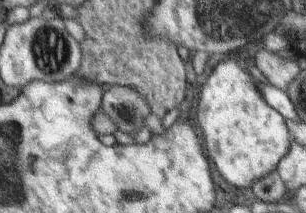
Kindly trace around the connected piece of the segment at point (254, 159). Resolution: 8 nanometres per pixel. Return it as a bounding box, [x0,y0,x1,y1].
[197,58,290,192]

